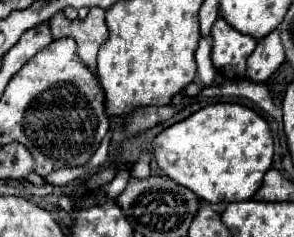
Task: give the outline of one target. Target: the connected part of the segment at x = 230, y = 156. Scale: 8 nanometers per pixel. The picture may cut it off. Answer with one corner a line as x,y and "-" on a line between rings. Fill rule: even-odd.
218,102
164,128
152,140
160,170
206,202
250,200
272,166
274,140
262,116
242,104

